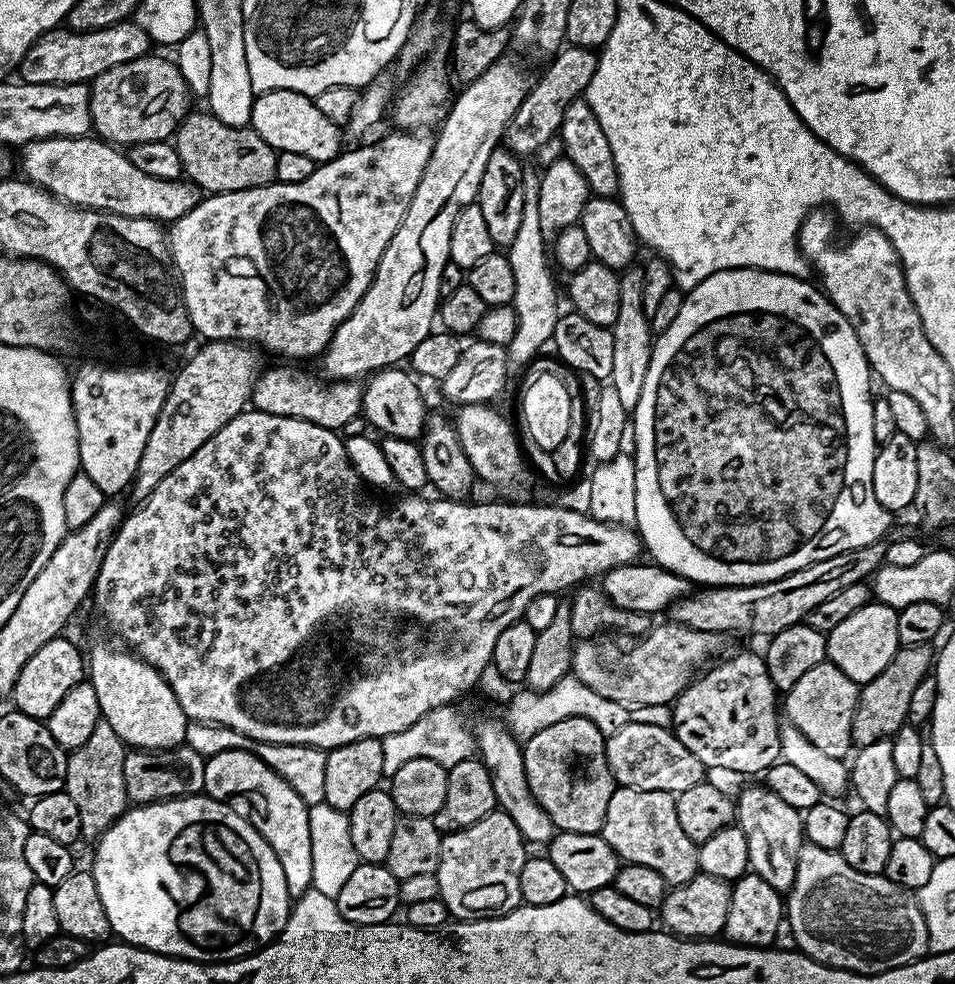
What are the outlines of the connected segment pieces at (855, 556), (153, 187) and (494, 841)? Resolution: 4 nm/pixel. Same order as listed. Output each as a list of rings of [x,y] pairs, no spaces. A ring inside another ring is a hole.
[[[883,543],[862,546],[858,550],[814,562],[802,570],[794,570],[794,574],[786,574],[765,584],[743,584],[729,588],[708,586],[703,590],[693,591],[672,603],[671,623],[699,632],[753,632],[756,636],[764,636],[763,638],[774,637],[790,626],[807,621],[814,606],[838,594],[838,590],[846,590],[846,586],[867,581],[884,564],[884,549]]]
[[[89,134],[87,136],[55,136],[54,138],[46,138],[45,140],[35,140],[29,144],[23,145],[24,152],[18,156],[18,168],[21,168],[23,175],[31,180],[33,184],[44,188],[52,196],[57,196],[59,200],[63,200],[65,204],[74,204],[77,208],[93,208],[99,212],[113,212],[114,214],[122,214],[130,218],[147,218],[147,220],[154,220],[157,222],[171,222],[182,218],[182,214],[190,214],[190,210],[194,210],[194,206],[198,206],[202,199],[202,189],[191,180],[181,178],[179,180],[166,180],[164,178],[154,178],[150,174],[146,174],[142,170],[138,170],[138,166],[134,166],[134,162],[130,162],[130,158],[117,145],[108,143],[107,140],[97,138],[95,135]]]
[[[502,811],[486,814],[474,826],[466,826],[457,832],[449,832],[442,842],[440,865],[435,870],[438,878],[439,900],[443,902],[449,917],[456,920],[489,920],[510,914],[521,907],[520,875],[526,859],[524,835],[514,826],[514,818]]]

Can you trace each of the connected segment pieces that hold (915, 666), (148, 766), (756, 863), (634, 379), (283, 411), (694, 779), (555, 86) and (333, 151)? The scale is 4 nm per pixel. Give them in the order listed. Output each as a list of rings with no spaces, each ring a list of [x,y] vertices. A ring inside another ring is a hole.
[[[932,644],[918,646],[902,646],[890,658],[890,666],[878,674],[868,684],[860,688],[860,697],[854,710],[854,726],[852,727],[852,742],[856,748],[870,746],[870,742],[889,739],[908,723],[910,698],[918,687],[918,682],[926,678],[934,668],[934,648]]]
[[[187,746],[163,748],[157,752],[128,750],[124,753],[122,775],[126,778],[126,794],[133,805],[156,804],[160,800],[177,800],[183,796],[198,796],[206,782],[205,756]]]
[[[764,784],[742,789],[735,801],[735,823],[748,839],[748,863],[751,871],[770,882],[774,890],[787,894],[794,886],[796,859],[806,843],[801,813],[790,806],[790,802],[782,802],[782,798],[778,798],[778,794],[774,794],[774,790]]]
[[[629,266],[619,273],[618,318],[611,327],[614,338],[614,370],[610,377],[610,387],[618,390],[618,399],[622,401],[622,406],[626,406],[629,414],[635,412],[638,406],[654,343],[650,319],[643,313],[642,308],[643,276],[644,270],[640,266]]]
[[[272,368],[269,372],[268,369],[261,371],[256,378],[256,385],[252,388],[251,407],[258,412],[289,416],[314,422],[323,428],[343,430],[352,420],[361,415],[364,388],[356,385],[359,383],[355,379],[331,382],[320,380],[308,372],[299,372],[296,368]]]
[[[630,722],[607,736],[604,742],[606,762],[610,766],[610,774],[621,788],[634,790],[662,790],[678,793],[690,790],[690,786],[698,786],[706,775],[706,769],[686,746],[676,737],[671,727],[647,725],[645,722]]]
[[[564,46],[547,61],[548,69],[529,87],[522,106],[518,106],[508,124],[508,131],[504,133],[503,143],[510,152],[520,158],[532,158],[542,146],[553,143],[564,121],[566,106],[587,93],[590,78],[594,78],[597,59],[597,53],[591,48]]]
[[[274,90],[273,92],[261,92],[252,102],[252,123],[250,125],[270,147],[277,153],[289,152],[290,154],[306,154],[306,158],[323,162],[333,160],[340,155],[341,125],[330,122],[322,110],[318,110],[315,99],[311,96],[303,96],[301,92],[294,90]]]

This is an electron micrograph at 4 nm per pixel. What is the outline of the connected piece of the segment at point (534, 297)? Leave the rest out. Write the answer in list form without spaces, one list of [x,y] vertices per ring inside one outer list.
[[[522,162],[521,180],[523,182],[523,212],[520,228],[514,240],[507,247],[506,255],[514,275],[514,296],[511,307],[515,310],[515,334],[506,346],[509,361],[513,364],[531,363],[540,353],[540,348],[551,341],[554,326],[560,317],[556,288],[552,280],[552,269],[548,255],[548,242],[541,229],[541,218],[538,216],[538,195],[541,190],[541,171],[532,164]]]

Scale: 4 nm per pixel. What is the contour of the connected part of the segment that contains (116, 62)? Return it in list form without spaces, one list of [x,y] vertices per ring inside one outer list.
[[[125,22],[106,26],[102,30],[93,32],[74,32],[67,26],[57,26],[51,32],[44,32],[26,50],[18,69],[18,76],[25,84],[88,84],[97,76],[106,74],[114,66],[122,66],[122,62],[130,62],[134,58],[142,58],[149,55],[150,41],[146,30],[135,22]]]

